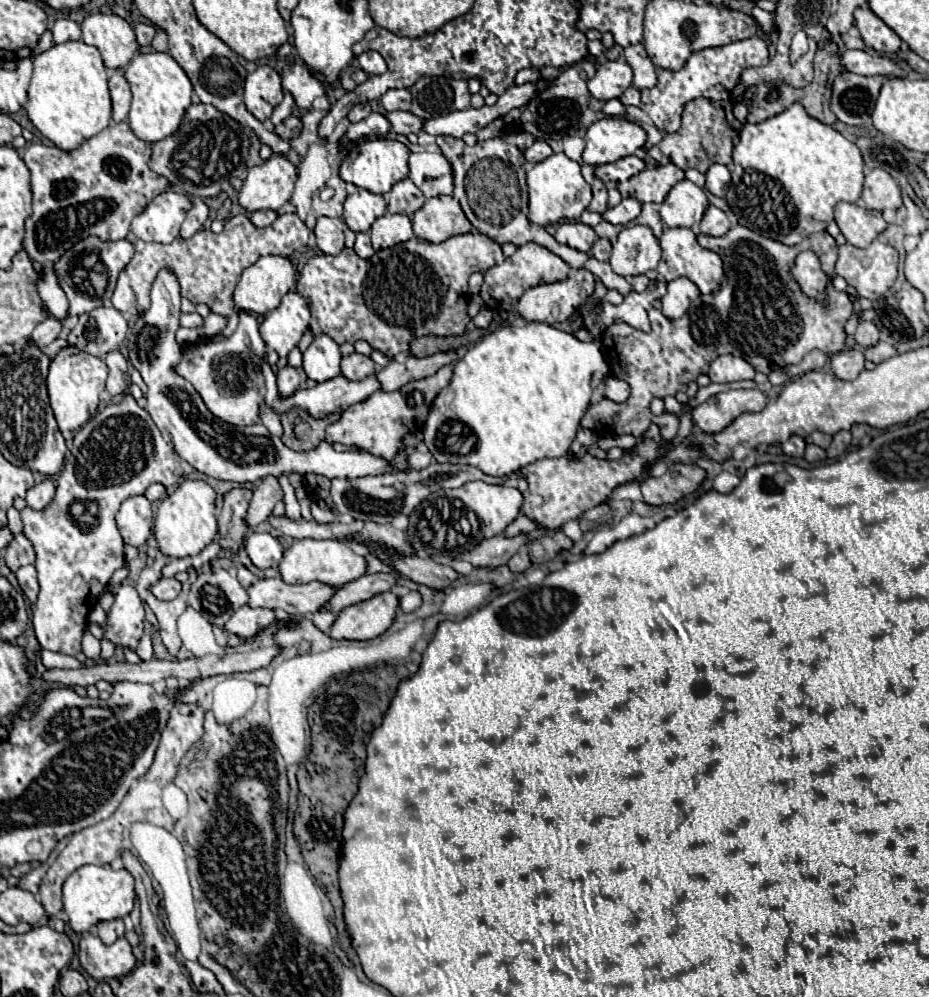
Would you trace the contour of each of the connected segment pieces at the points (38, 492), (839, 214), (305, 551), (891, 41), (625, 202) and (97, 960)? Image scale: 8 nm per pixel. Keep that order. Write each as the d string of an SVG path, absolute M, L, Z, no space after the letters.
M45 478L27 492L25 502L31 510L43 510L53 500L53 496L55 496L55 482L51 478Z
M849 202L837 204L835 222L839 224L841 234L847 238L847 242L857 248L867 248L887 228L881 212L865 210Z
M297 540L291 548L285 550L285 556L279 564L279 574L287 584L307 584L317 580L335 588L357 580L365 574L365 570L365 558L355 554L347 542L339 540Z
M861 6L855 12L855 26L859 28L865 46L879 54L895 54L901 46L901 38L879 16L875 16L869 6Z
M623 198L615 208L609 208L603 218L613 225L625 226L641 214L641 202L635 198Z
M89 932L83 934L79 942L79 960L81 966L95 978L119 978L129 974L137 960L133 956L133 948L127 938L115 940L111 946L105 946L99 936L93 936Z

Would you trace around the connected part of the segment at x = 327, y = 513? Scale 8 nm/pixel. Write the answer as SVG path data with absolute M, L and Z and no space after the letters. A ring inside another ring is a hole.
M323 500L311 502L311 514L313 514L313 518L315 518L317 524L331 524L335 520L333 510Z

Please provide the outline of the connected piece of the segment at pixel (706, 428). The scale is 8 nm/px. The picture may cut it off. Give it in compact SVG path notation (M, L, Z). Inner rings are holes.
M753 388L753 390L729 390L717 396L711 396L707 402L699 404L693 410L693 422L707 434L721 432L727 428L737 416L745 412L759 412L765 408L769 398Z

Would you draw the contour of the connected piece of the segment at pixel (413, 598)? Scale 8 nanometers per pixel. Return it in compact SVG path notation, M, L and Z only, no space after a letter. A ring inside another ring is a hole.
M398 585L392 591L399 597L399 610L413 612L421 606L421 594L419 592L413 592L413 590Z

